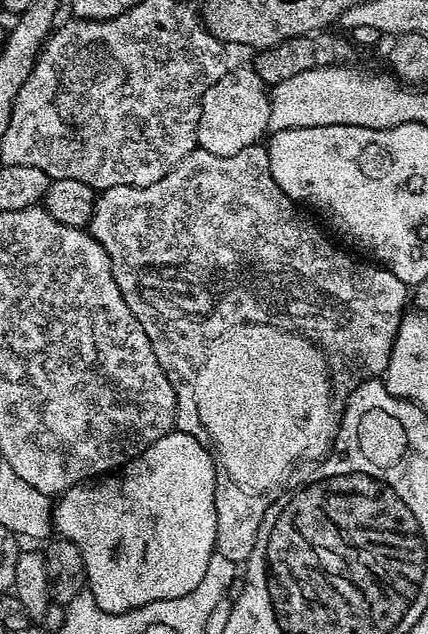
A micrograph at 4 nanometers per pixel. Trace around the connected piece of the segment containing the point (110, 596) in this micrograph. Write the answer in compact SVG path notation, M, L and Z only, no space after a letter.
M175 428L121 470L68 488L53 503L54 529L80 548L88 592L106 612L123 614L156 600L176 600L204 580L217 544L214 474L213 457L199 440Z

